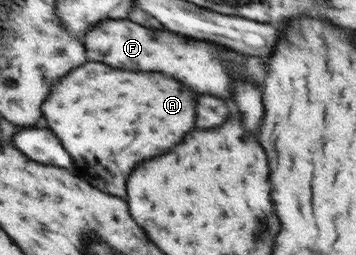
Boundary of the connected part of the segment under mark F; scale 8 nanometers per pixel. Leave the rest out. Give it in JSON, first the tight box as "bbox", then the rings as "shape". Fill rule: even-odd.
{"bbox":[85,20,269,98],"shape":[[[105,20],[105,24],[99,24],[97,28],[93,28],[93,32],[89,32],[89,40],[85,40],[85,44],[89,44],[89,60],[113,64],[113,68],[121,70],[161,72],[165,76],[181,80],[181,84],[193,88],[195,92],[219,98],[231,98],[233,94],[233,78],[223,66],[225,60],[233,62],[241,74],[257,80],[257,84],[263,84],[269,68],[267,62],[261,62],[255,56],[241,56],[229,48],[205,40],[193,40],[189,36],[179,36],[169,30],[143,28],[131,20]]]}

